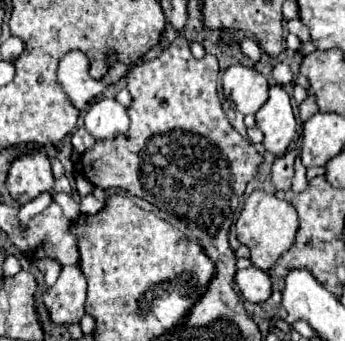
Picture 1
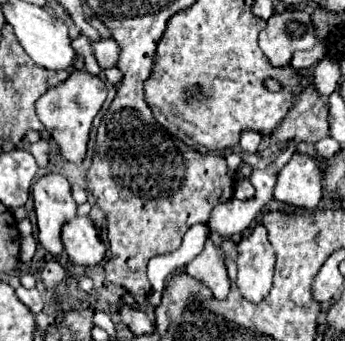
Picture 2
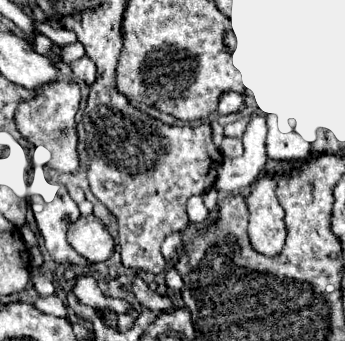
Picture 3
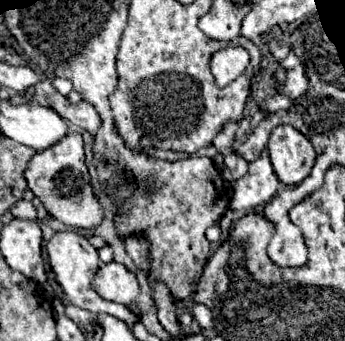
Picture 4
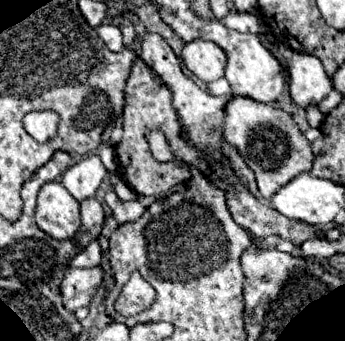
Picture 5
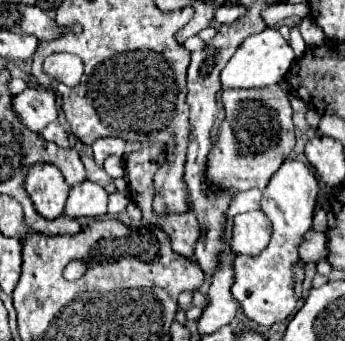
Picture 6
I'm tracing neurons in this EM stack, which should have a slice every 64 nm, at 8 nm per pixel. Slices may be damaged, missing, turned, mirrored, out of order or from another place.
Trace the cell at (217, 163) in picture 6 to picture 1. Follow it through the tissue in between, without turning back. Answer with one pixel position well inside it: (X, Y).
(266, 225)

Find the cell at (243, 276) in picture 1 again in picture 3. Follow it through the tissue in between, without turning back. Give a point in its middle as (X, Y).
(71, 52)

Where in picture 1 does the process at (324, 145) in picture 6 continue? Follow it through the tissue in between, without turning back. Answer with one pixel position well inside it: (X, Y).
(323, 135)

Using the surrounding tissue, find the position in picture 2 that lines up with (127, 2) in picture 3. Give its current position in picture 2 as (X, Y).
(174, 20)

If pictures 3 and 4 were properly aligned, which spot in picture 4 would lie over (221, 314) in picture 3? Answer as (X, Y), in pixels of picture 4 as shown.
(254, 338)

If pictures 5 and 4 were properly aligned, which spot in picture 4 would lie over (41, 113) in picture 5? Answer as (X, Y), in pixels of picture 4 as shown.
(288, 257)

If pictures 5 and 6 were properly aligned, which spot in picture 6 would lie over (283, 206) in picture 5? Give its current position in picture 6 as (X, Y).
(237, 67)

